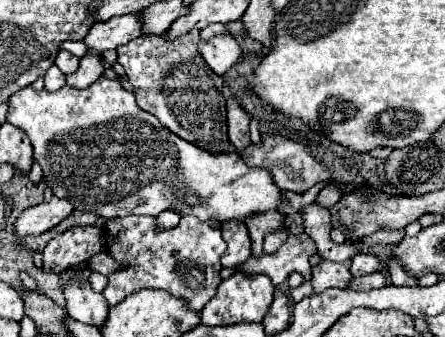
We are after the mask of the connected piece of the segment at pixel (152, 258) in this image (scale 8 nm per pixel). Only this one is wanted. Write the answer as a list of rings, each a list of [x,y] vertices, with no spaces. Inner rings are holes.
[[[129,215],[107,219],[103,235],[107,253],[121,265],[117,271],[107,275],[109,283],[103,291],[103,297],[111,307],[141,289],[165,289],[187,299],[189,307],[201,311],[221,283],[219,259],[227,245],[221,237],[221,225],[217,221],[201,221],[197,217],[183,215],[177,227],[157,229],[155,217]]]

